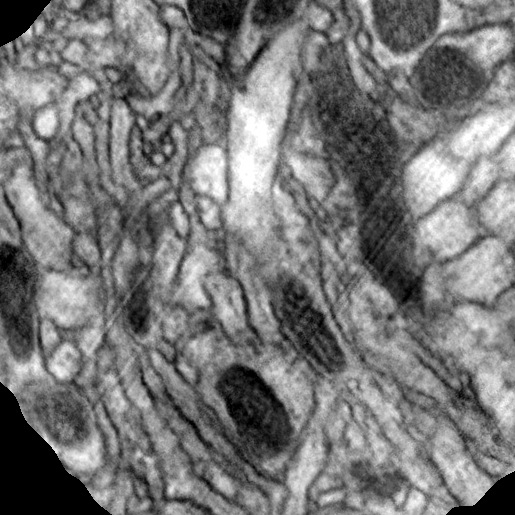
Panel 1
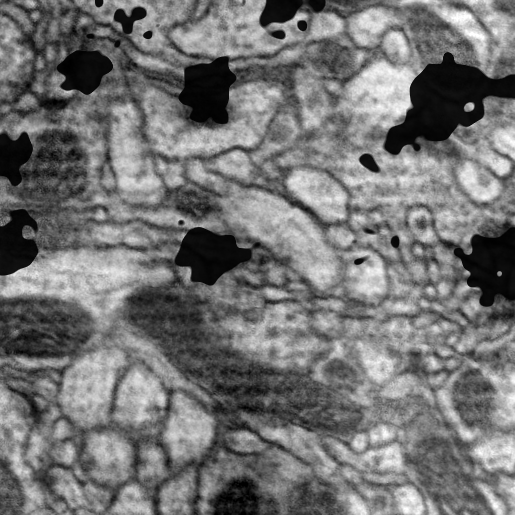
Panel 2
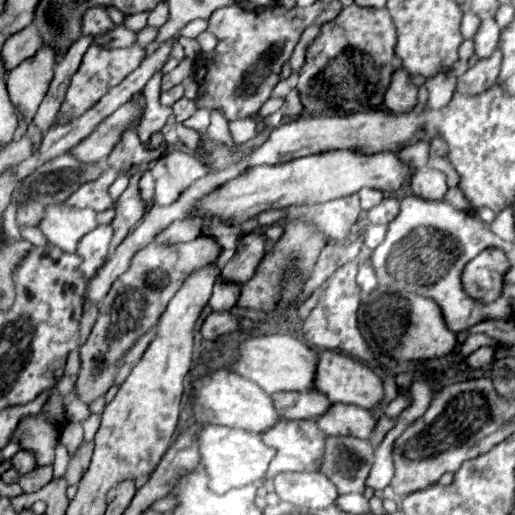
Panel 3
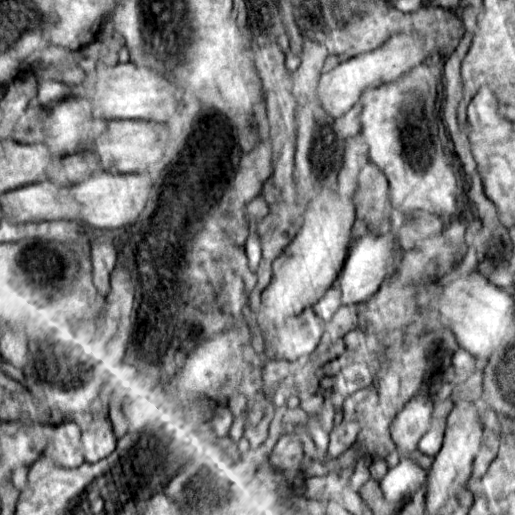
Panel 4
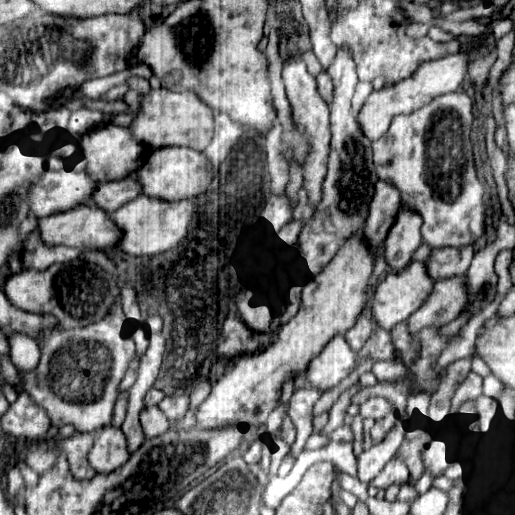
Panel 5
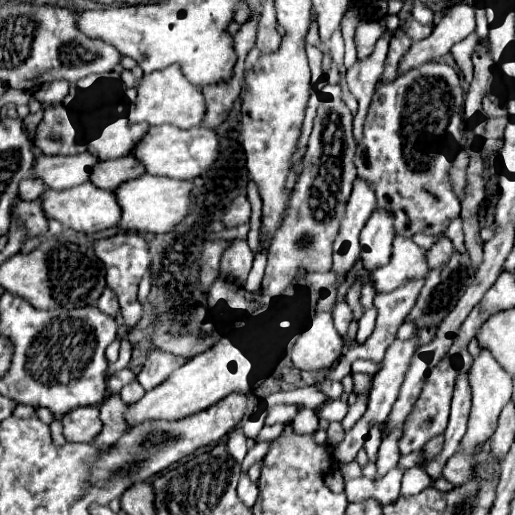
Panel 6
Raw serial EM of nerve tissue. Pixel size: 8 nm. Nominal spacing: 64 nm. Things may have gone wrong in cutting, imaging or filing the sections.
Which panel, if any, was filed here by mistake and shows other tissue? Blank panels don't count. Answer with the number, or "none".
none

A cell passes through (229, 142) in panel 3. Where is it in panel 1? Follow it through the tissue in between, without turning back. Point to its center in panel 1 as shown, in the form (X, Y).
(162, 103)

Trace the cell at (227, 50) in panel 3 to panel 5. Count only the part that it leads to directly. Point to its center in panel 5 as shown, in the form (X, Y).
(310, 506)

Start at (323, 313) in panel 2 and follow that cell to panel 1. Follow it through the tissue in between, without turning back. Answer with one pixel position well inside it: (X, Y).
(314, 175)

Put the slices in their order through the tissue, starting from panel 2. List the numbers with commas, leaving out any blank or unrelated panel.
2, 4, 5, 1, 6, 3

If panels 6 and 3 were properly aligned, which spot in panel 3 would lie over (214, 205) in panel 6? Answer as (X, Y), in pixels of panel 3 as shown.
(232, 344)

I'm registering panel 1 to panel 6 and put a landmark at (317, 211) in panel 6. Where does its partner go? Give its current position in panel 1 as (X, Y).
(289, 279)

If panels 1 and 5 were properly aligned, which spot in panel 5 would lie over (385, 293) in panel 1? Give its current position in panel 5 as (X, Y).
(271, 162)

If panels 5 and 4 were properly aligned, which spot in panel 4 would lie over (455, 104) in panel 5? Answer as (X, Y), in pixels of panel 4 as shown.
(424, 75)

